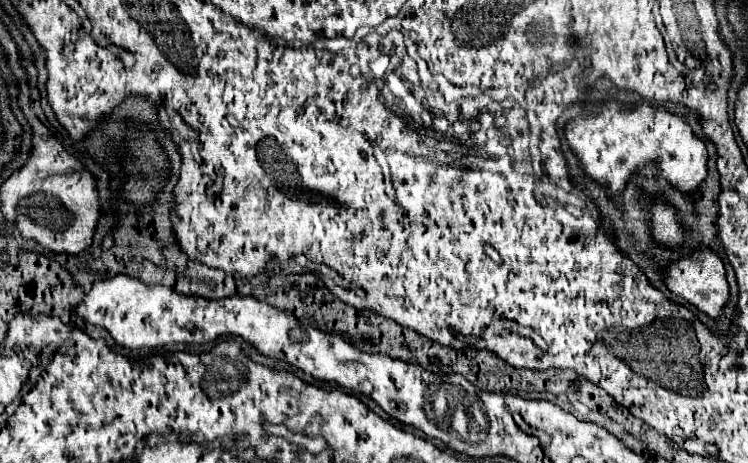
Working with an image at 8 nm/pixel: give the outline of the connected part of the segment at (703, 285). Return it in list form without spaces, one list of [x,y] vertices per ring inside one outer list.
[[[700,248],[692,256],[682,258],[680,264],[672,264],[664,272],[664,276],[666,276],[668,288],[676,296],[688,300],[690,304],[694,304],[698,310],[706,312],[712,318],[716,318],[720,314],[724,302],[728,300],[728,282],[726,282],[726,274],[722,268],[722,260],[710,248]]]

